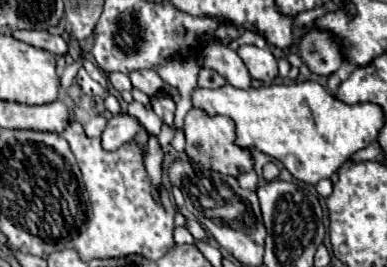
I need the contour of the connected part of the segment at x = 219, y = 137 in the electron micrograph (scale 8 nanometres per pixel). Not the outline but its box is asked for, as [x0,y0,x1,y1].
[185,107,253,177]

